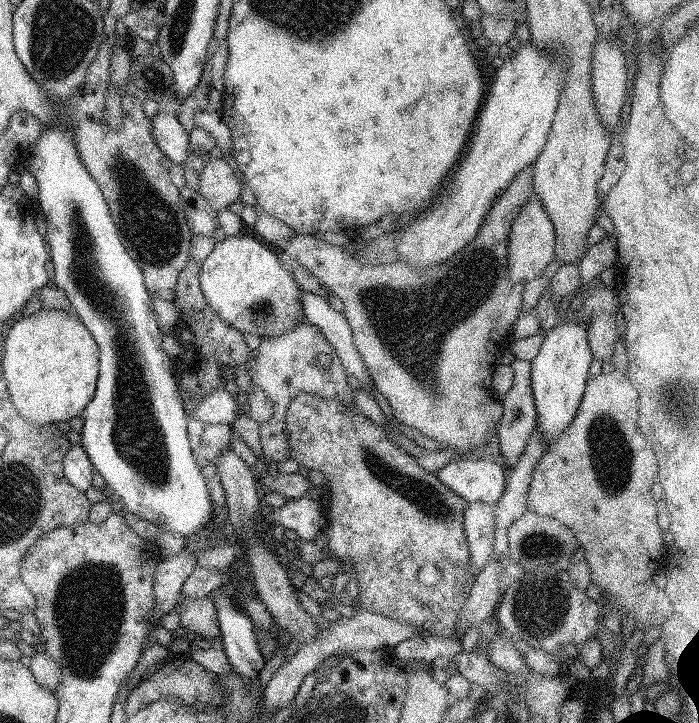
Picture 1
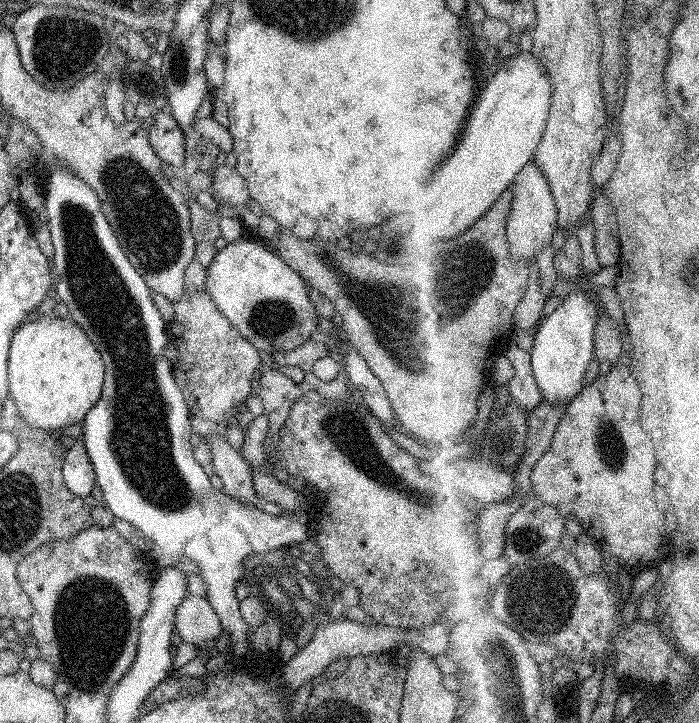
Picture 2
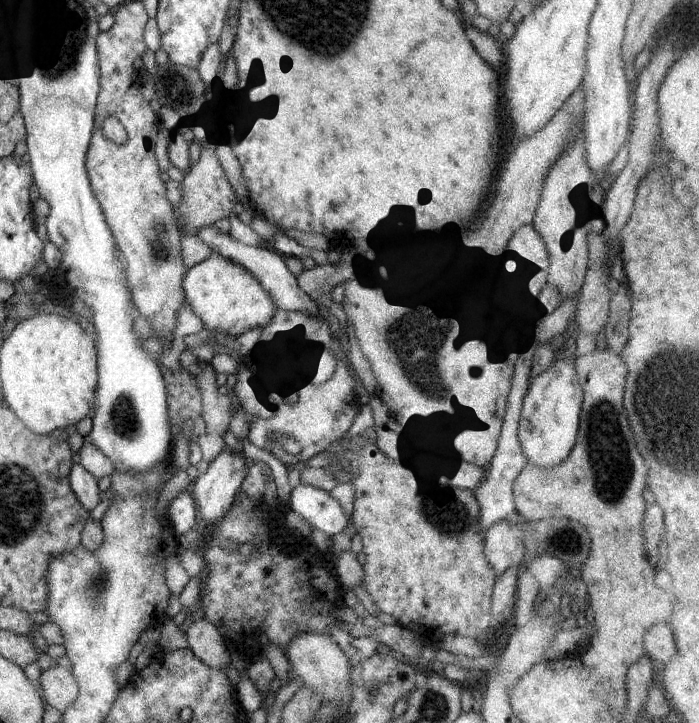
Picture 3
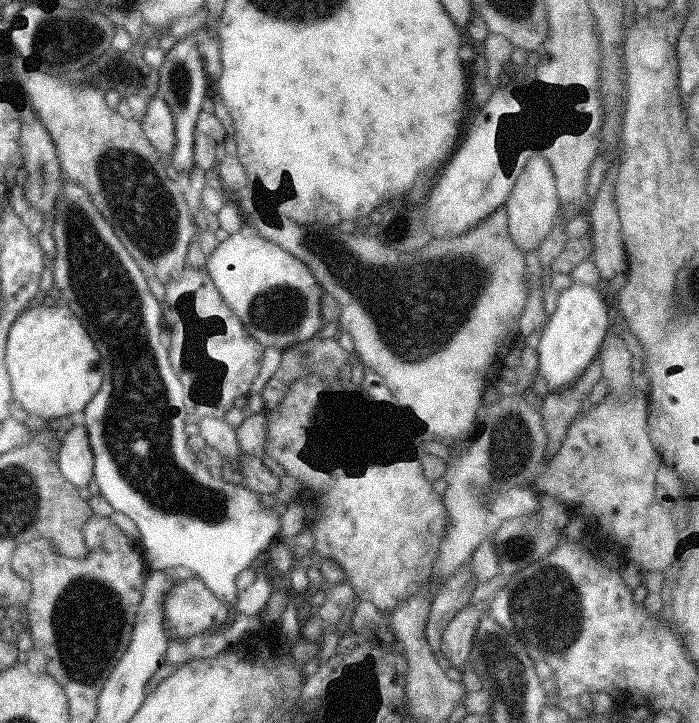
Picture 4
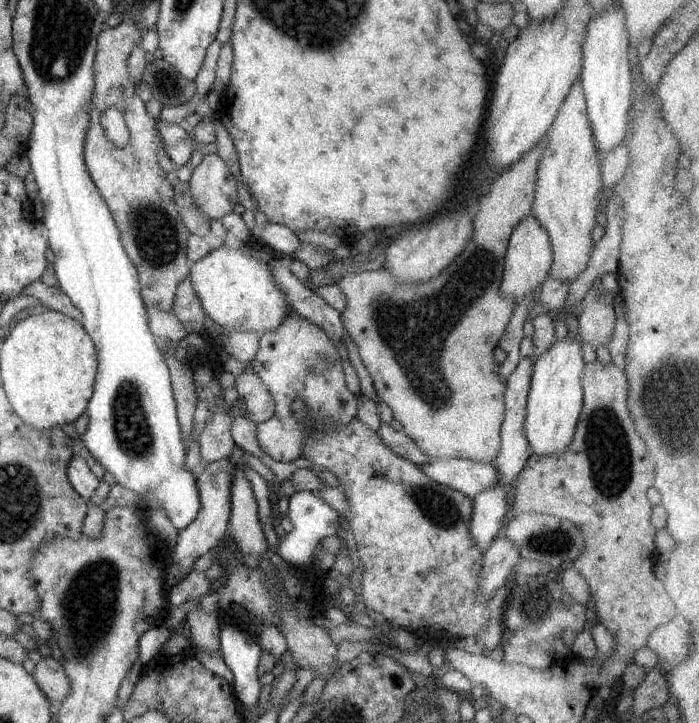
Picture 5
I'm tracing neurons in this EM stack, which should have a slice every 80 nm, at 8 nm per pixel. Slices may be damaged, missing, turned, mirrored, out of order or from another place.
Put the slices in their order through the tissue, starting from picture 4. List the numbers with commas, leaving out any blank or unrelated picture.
4, 2, 1, 5, 3

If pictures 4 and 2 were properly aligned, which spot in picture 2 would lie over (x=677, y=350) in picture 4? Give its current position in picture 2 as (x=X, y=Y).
(x=675, y=341)

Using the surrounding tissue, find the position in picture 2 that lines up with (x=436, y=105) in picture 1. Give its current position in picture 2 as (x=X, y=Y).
(x=434, y=96)

